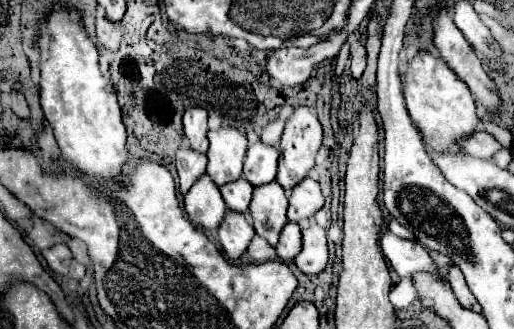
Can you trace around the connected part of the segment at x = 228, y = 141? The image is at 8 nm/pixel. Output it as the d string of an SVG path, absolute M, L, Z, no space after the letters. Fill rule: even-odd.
M237 128L209 130L209 150L207 150L207 174L211 180L221 186L233 182L241 176L243 156L247 152L247 138Z

